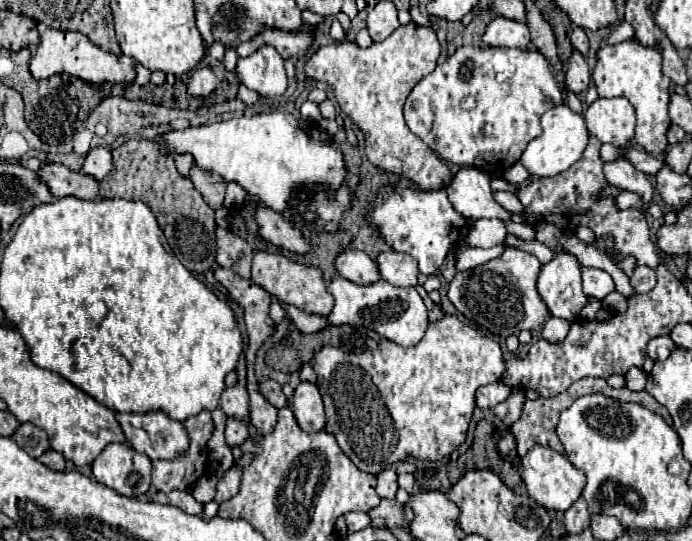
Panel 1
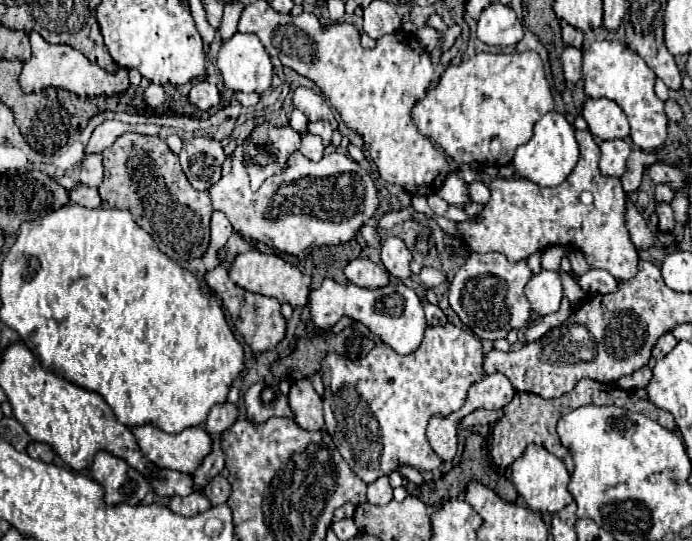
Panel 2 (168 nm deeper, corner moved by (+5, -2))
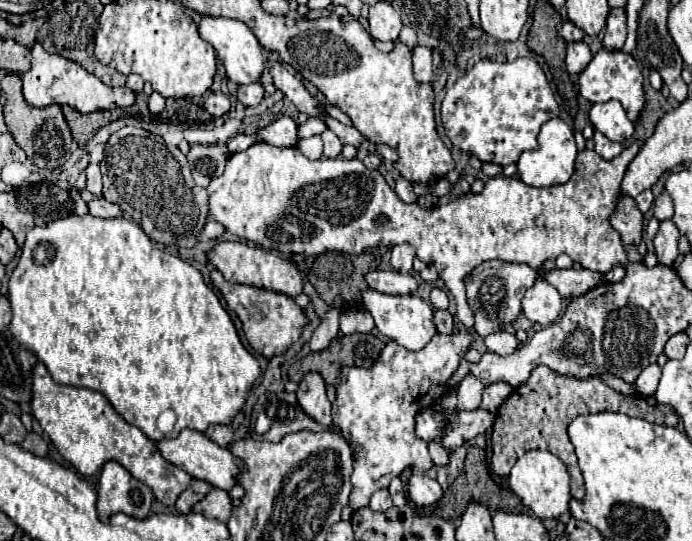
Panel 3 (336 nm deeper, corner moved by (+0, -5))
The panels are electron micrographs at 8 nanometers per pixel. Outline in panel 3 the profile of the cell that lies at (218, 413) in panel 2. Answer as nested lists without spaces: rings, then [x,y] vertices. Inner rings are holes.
[[[210,426],[206,432],[204,432],[212,442],[216,442],[218,446],[228,446],[232,442],[232,426]]]

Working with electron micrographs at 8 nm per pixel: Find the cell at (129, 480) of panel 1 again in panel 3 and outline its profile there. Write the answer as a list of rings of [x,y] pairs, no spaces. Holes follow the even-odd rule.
[[[106,462],[98,480],[98,514],[102,522],[108,522],[110,516],[124,512],[134,518],[146,518],[152,506],[152,490],[136,480],[124,466],[118,462]]]

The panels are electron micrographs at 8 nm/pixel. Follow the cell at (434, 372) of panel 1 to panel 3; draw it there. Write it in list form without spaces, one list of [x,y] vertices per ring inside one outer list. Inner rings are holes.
[[[436,334],[422,350],[408,352],[398,342],[390,340],[386,348],[382,350],[378,362],[372,368],[342,368],[342,382],[338,386],[338,396],[332,406],[334,424],[340,428],[342,436],[350,442],[354,450],[354,474],[352,474],[352,492],[350,492],[350,508],[358,510],[362,506],[368,506],[370,496],[386,488],[392,478],[386,476],[400,476],[400,472],[408,466],[416,466],[420,470],[428,470],[434,462],[428,454],[428,444],[414,434],[414,416],[424,408],[430,406],[432,398],[440,398],[442,392],[446,392],[446,382],[458,368],[460,358],[470,348],[472,336],[466,334]]]

